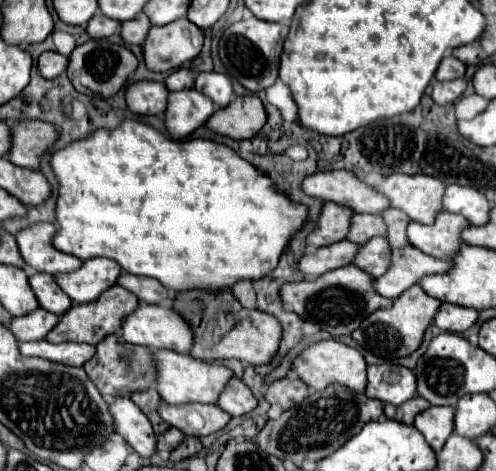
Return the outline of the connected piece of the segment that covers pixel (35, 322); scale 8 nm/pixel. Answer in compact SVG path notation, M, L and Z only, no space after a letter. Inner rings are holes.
M37 308L27 316L13 318L9 328L19 342L31 342L31 340L43 340L57 322L59 322L59 316L43 308Z

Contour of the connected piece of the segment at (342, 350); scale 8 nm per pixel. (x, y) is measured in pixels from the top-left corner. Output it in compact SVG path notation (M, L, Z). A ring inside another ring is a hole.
M333 338L305 348L301 352L301 356L295 358L295 362L293 362L293 370L313 390L325 390L331 384L343 384L355 392L365 392L365 388L367 388L365 368L367 368L367 362L361 356L361 352L357 352L355 348L349 348L349 346L345 346Z

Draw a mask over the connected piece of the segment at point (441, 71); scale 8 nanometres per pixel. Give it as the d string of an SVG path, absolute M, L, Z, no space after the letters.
M445 56L439 62L435 78L437 80L455 80L455 78L461 78L463 74L465 74L465 64L459 62L455 56Z

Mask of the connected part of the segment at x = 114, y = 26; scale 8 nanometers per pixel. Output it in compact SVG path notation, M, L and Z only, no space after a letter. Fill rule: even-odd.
M97 12L97 14L89 20L89 24L87 24L85 30L87 30L87 34L89 34L91 38L99 40L99 38L107 38L107 36L113 36L115 32L119 32L119 22L103 16L101 12Z

